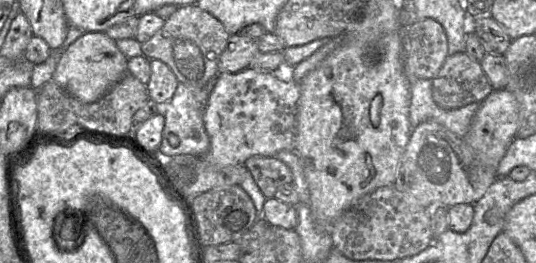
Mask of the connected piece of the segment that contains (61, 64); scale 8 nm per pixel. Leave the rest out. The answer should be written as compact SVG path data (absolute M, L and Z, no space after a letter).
M84 32L60 56L52 80L83 103L93 103L128 73L128 58L105 32Z

